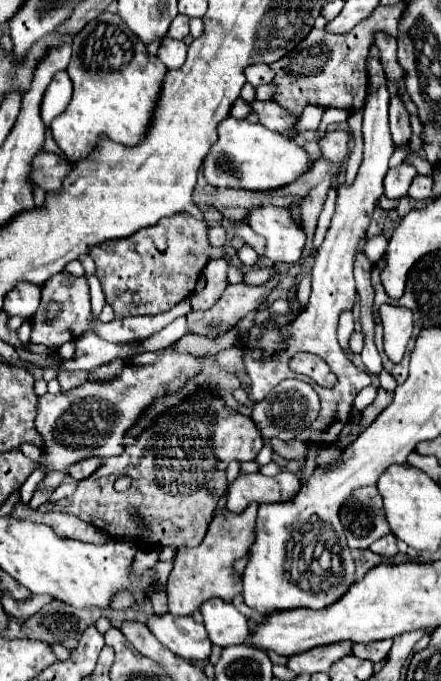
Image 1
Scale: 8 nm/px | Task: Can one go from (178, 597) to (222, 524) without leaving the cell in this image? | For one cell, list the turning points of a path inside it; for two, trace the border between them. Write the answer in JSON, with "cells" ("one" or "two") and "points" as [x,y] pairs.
{"cells":"one","points":[[194,583]]}

